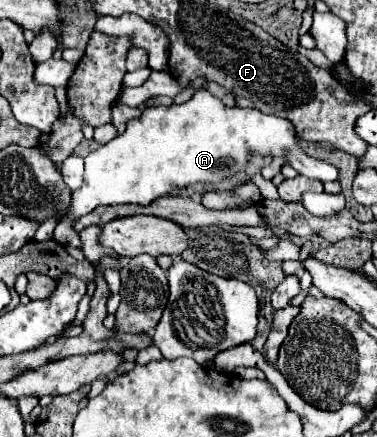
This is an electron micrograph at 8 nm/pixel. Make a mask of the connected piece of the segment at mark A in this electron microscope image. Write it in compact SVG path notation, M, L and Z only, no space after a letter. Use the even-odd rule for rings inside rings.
M198 91L184 105L144 109L138 119L128 123L122 135L98 147L84 159L84 183L72 193L70 217L54 229L53 237L66 247L82 248L79 234L72 229L74 217L86 215L100 205L148 205L174 189L182 189L198 181L218 183L224 177L240 171L254 155L288 157L290 165L300 175L318 179L322 183L338 179L338 169L334 165L318 161L302 151L300 139L296 137L290 121L264 115L256 109L226 107L208 91ZM100 185L106 185L106 195L100 195Z

